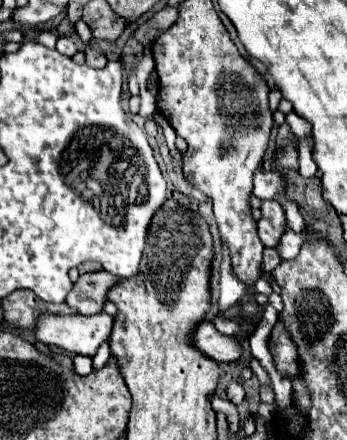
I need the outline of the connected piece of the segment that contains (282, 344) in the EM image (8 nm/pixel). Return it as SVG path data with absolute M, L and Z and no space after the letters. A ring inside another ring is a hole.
M280 321L272 329L269 349L274 358L276 368L282 375L290 379L298 376L297 347Z

